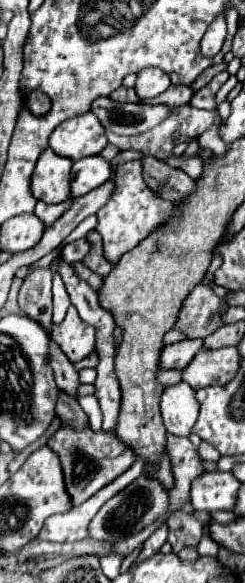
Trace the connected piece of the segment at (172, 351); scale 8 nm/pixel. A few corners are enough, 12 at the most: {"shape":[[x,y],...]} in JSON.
{"shape":[[182,340],[164,346],[160,368],[184,370],[202,340]]}

